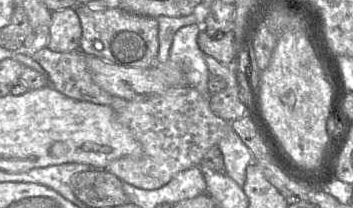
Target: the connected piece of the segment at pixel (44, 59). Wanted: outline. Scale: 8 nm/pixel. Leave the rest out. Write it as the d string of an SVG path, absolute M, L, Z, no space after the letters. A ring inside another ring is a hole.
M47 46L34 53L31 58L38 62L48 77L48 84L60 93L79 100L110 106L113 96L94 81L81 49L55 52Z

